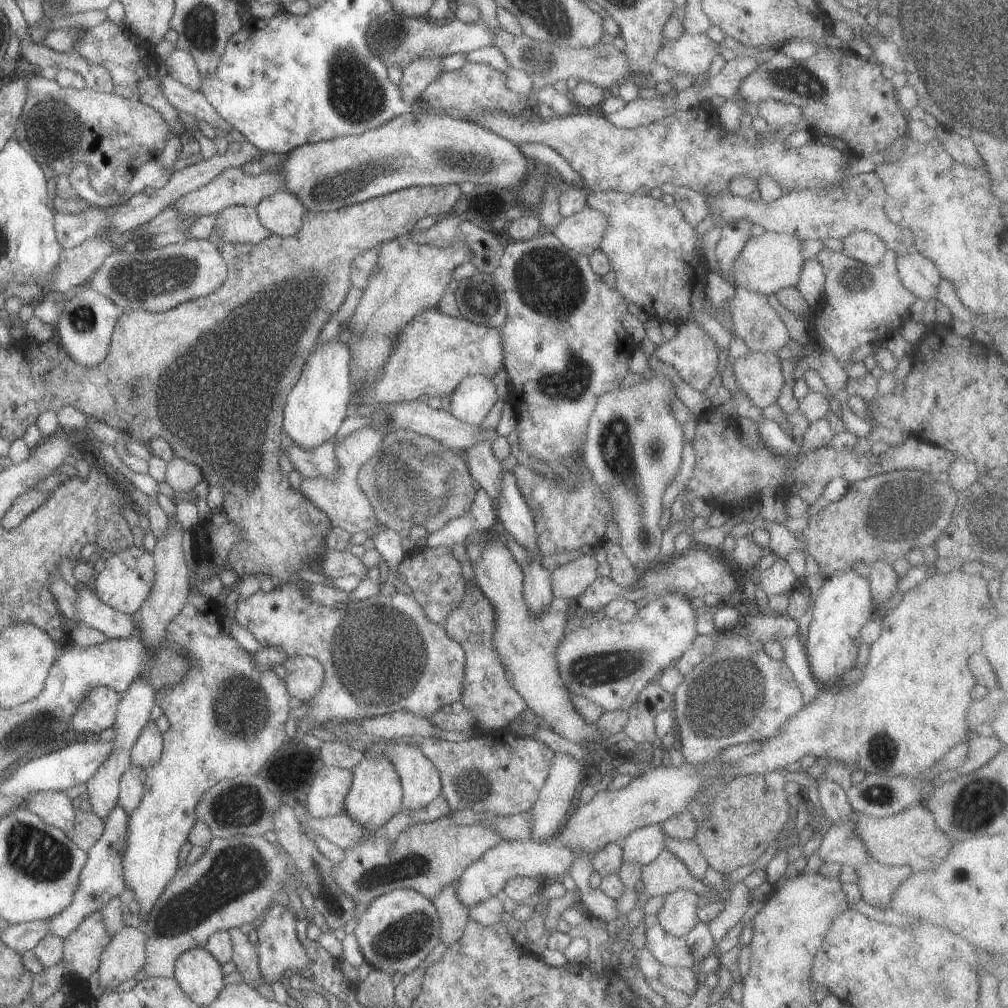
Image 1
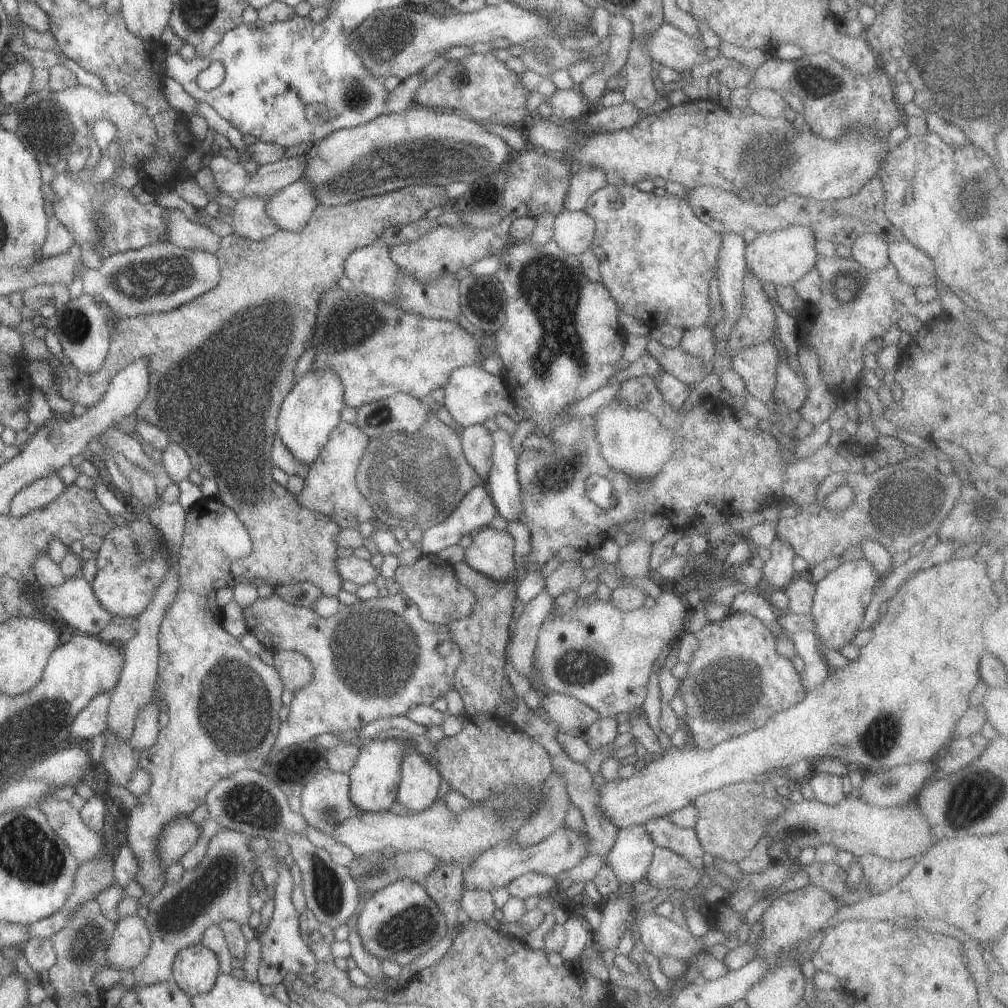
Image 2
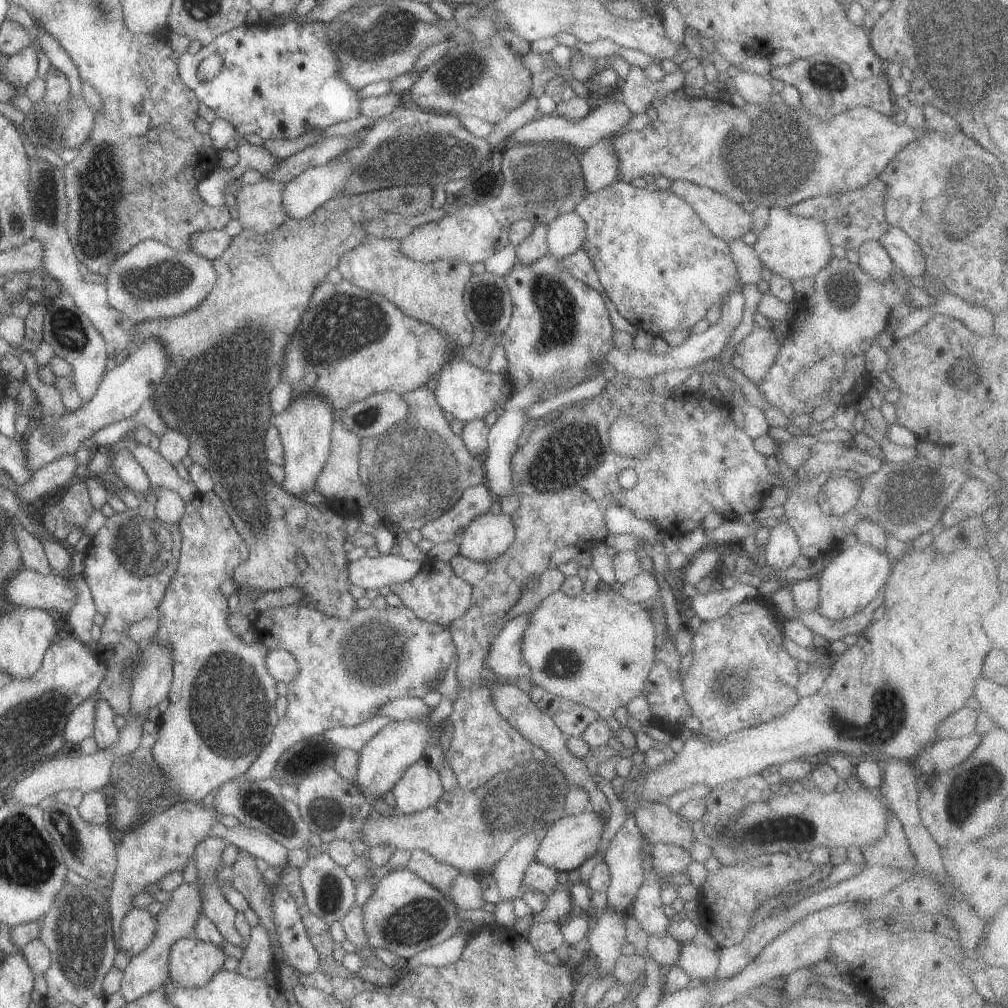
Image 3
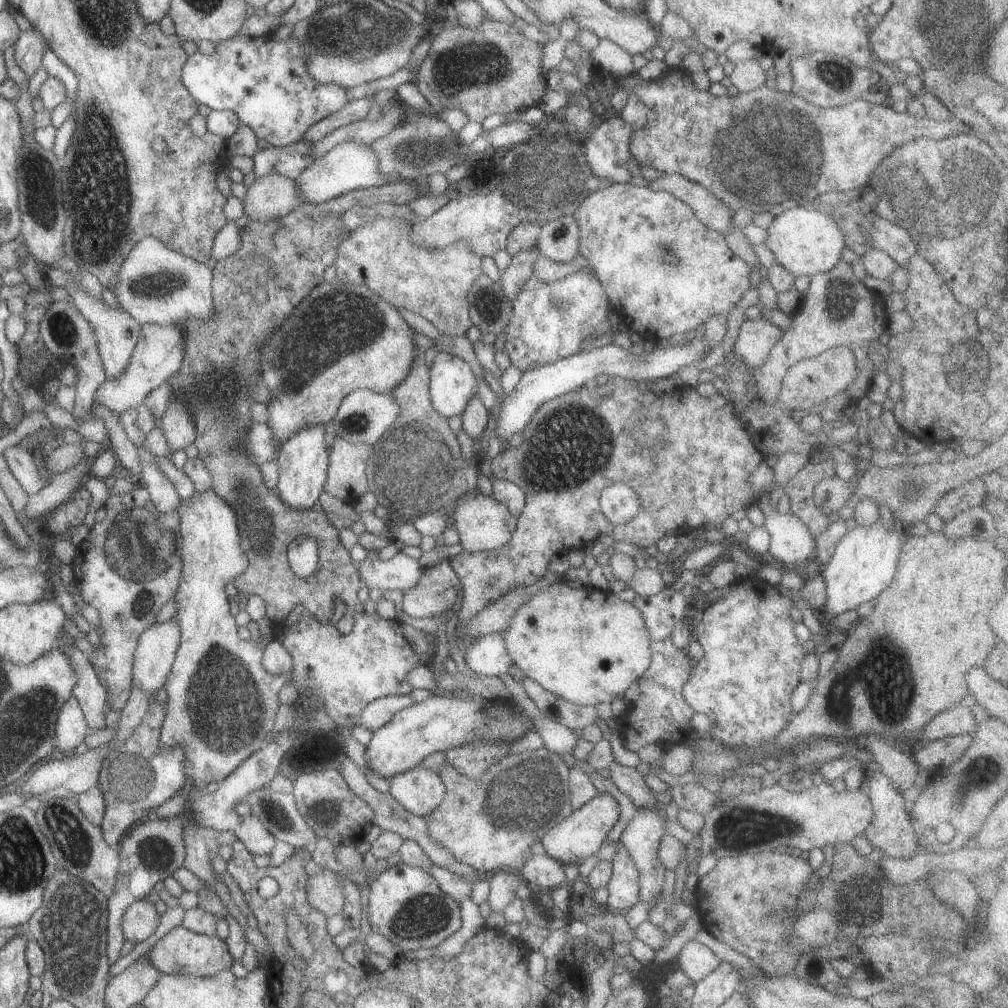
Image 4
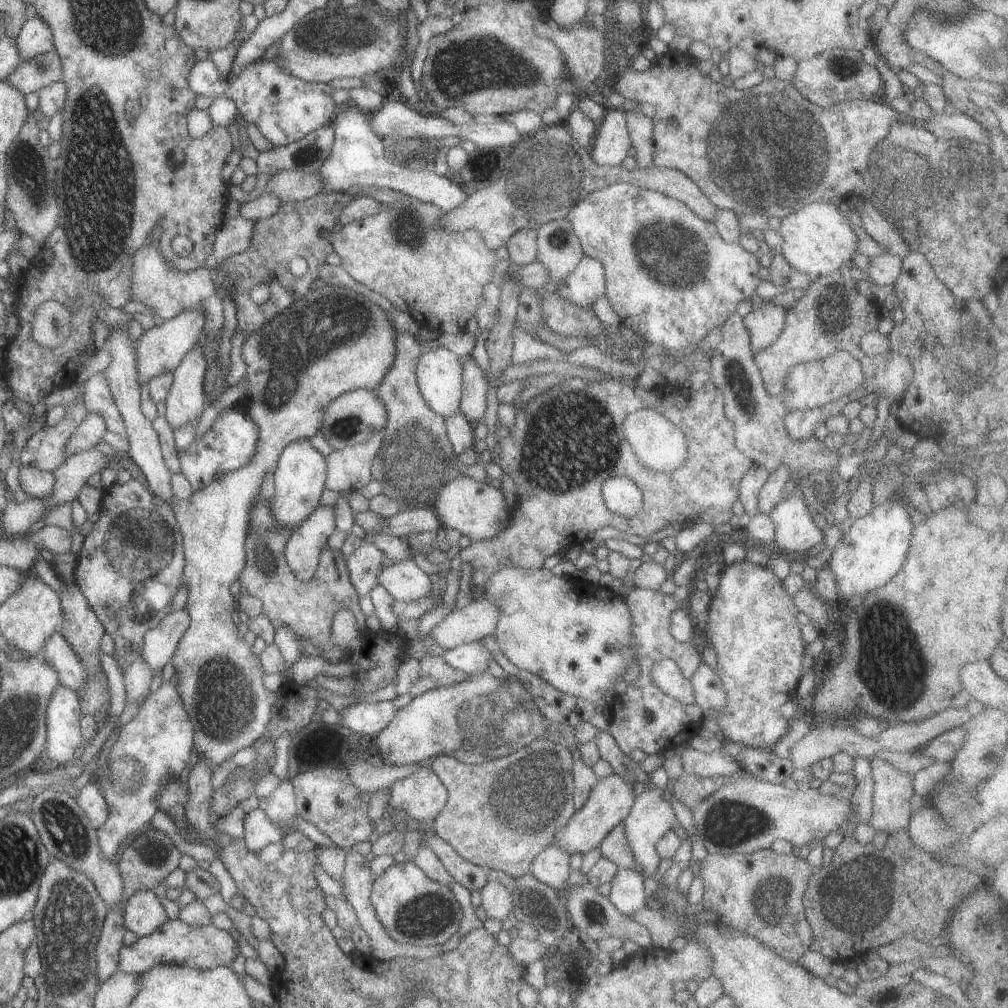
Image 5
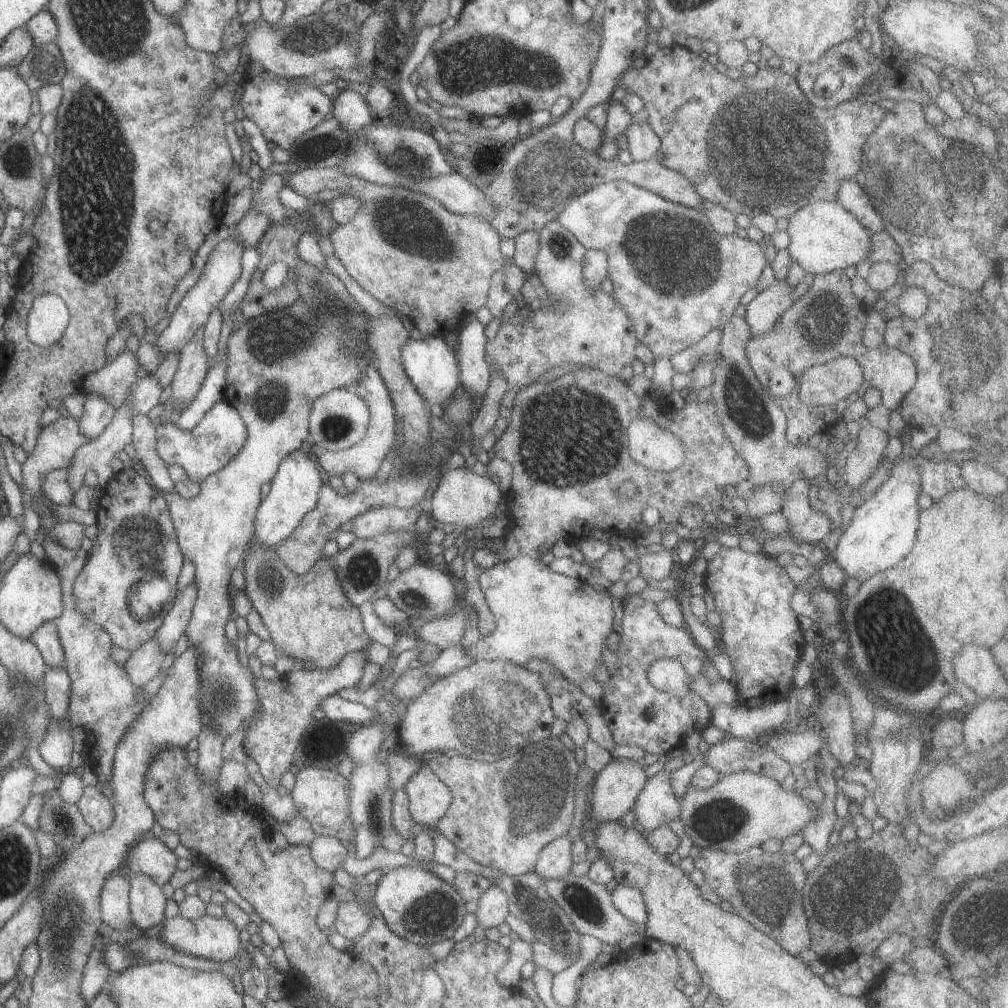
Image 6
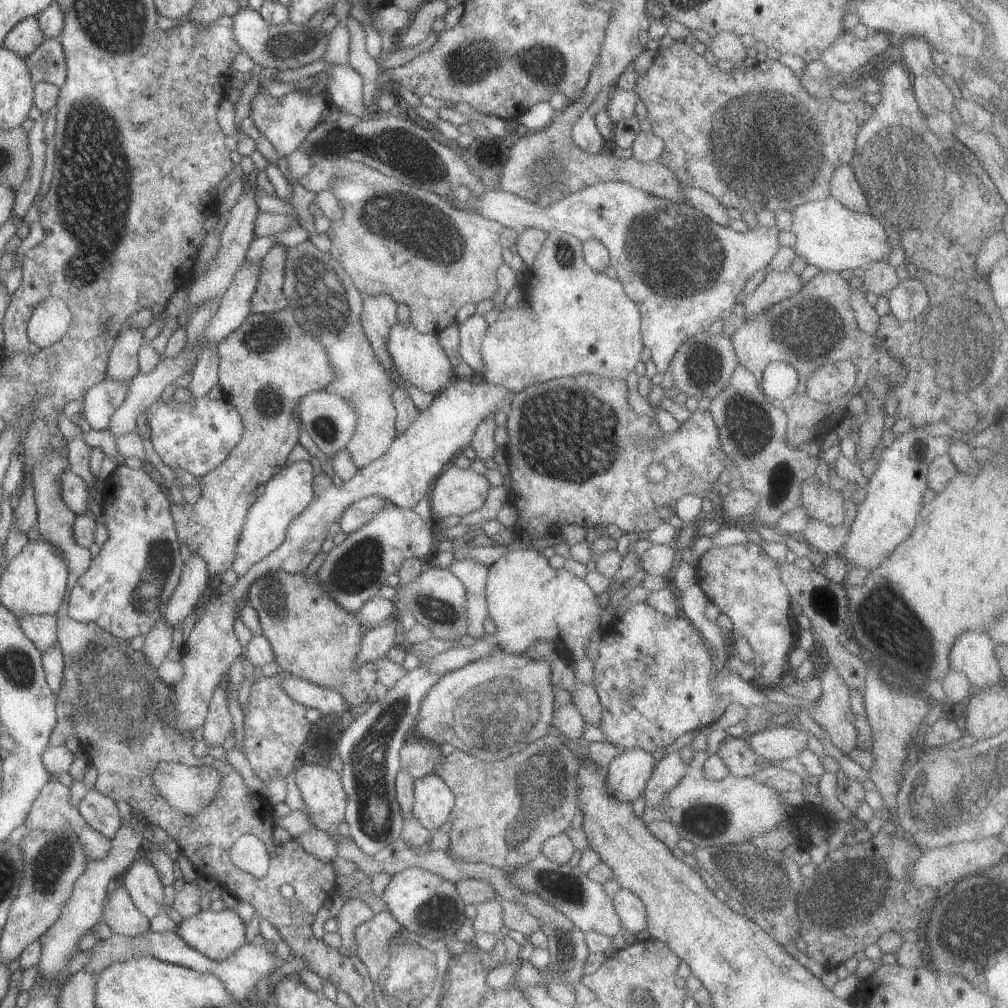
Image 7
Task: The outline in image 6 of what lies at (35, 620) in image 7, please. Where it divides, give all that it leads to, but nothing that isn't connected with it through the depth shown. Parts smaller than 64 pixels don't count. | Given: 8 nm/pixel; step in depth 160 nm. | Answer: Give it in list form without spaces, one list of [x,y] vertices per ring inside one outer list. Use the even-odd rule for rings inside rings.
[[[54,621],[44,623],[38,629],[35,629],[28,639],[39,651],[45,666],[63,668],[64,656]]]

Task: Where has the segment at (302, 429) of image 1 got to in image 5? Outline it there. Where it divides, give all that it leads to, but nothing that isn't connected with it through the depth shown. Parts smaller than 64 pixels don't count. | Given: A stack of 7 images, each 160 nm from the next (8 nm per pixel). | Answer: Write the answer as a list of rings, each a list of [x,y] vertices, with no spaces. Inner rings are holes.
[[[308,439],[290,442],[283,448],[272,470],[273,494],[267,499],[278,527],[293,531],[318,507],[319,496],[324,489],[325,471],[324,456],[311,447]]]

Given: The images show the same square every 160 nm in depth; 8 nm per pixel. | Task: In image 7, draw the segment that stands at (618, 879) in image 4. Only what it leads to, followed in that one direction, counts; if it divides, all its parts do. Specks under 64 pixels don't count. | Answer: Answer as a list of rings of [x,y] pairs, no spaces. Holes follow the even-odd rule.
[[[620,888],[611,897],[611,902],[624,934],[635,934],[645,928],[644,906],[635,893]]]

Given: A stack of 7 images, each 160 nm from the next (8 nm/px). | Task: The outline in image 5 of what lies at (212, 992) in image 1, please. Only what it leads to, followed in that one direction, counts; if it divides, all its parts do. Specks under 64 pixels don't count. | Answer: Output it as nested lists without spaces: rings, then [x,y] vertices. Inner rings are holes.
[[[178,918],[167,919],[150,935],[138,937],[136,942],[129,946],[122,945],[118,952],[116,970],[139,975],[161,963],[185,965],[190,969],[212,969],[230,966],[237,954],[238,944],[229,932],[217,929],[212,924],[194,927],[181,922]]]

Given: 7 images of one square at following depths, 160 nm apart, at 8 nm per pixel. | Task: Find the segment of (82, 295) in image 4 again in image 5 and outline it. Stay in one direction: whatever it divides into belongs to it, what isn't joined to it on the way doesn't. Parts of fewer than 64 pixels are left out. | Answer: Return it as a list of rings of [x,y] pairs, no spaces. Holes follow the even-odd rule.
[[[128,320],[115,330],[109,330],[109,336],[103,343],[103,350],[107,350],[111,355],[111,360],[108,366],[102,371],[102,375],[106,378],[106,383],[115,406],[118,410],[118,415],[121,417],[126,438],[128,440],[129,448],[127,448],[126,456],[137,465],[141,470],[145,480],[147,480],[148,491],[160,498],[162,501],[169,503],[172,499],[172,492],[170,489],[170,476],[164,465],[161,451],[159,450],[159,443],[157,442],[157,435],[151,427],[149,422],[141,411],[139,411],[139,387],[140,384],[136,381],[135,361],[136,356],[134,348],[131,346],[134,339],[127,334],[126,328]]]

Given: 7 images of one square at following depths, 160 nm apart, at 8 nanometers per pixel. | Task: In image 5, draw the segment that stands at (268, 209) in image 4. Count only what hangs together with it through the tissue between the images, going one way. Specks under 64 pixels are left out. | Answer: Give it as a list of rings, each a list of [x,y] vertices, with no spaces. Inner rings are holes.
[[[283,169],[269,177],[262,192],[274,196],[280,203],[294,203],[303,202],[321,190],[322,182],[317,172]]]

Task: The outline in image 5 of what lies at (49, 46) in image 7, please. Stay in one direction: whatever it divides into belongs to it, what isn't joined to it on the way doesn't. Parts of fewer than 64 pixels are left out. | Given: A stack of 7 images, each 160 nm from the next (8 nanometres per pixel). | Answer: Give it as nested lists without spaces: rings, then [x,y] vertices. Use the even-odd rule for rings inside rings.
[[[54,50],[20,62],[4,81],[23,96],[62,78],[59,57]]]

